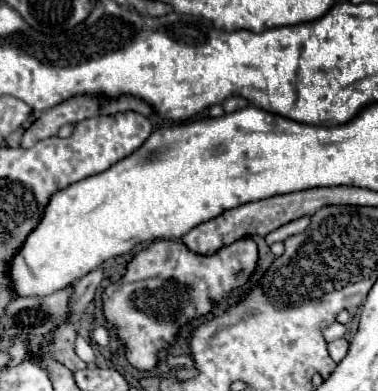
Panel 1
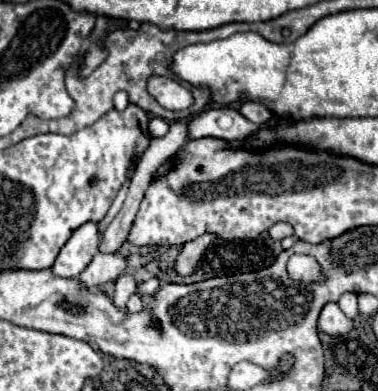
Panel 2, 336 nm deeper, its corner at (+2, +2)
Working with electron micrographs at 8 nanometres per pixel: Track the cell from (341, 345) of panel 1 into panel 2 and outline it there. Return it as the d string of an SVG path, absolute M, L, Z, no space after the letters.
M329 301L329 303L323 305L317 325L319 325L321 331L325 331L327 335L333 335L333 337L349 333L353 329L353 321L333 301Z

